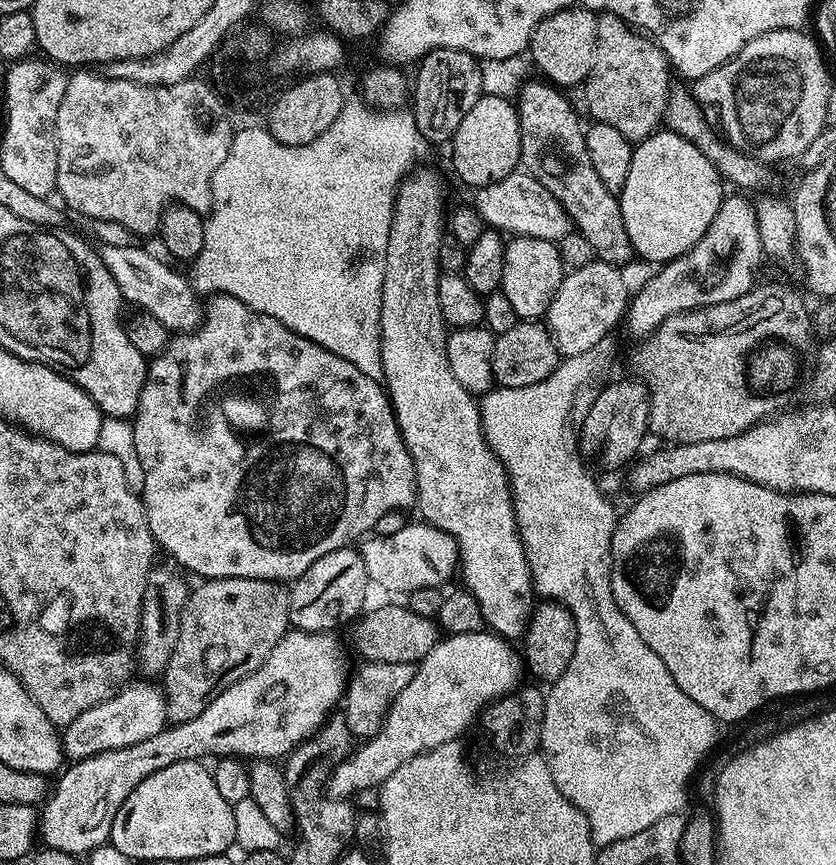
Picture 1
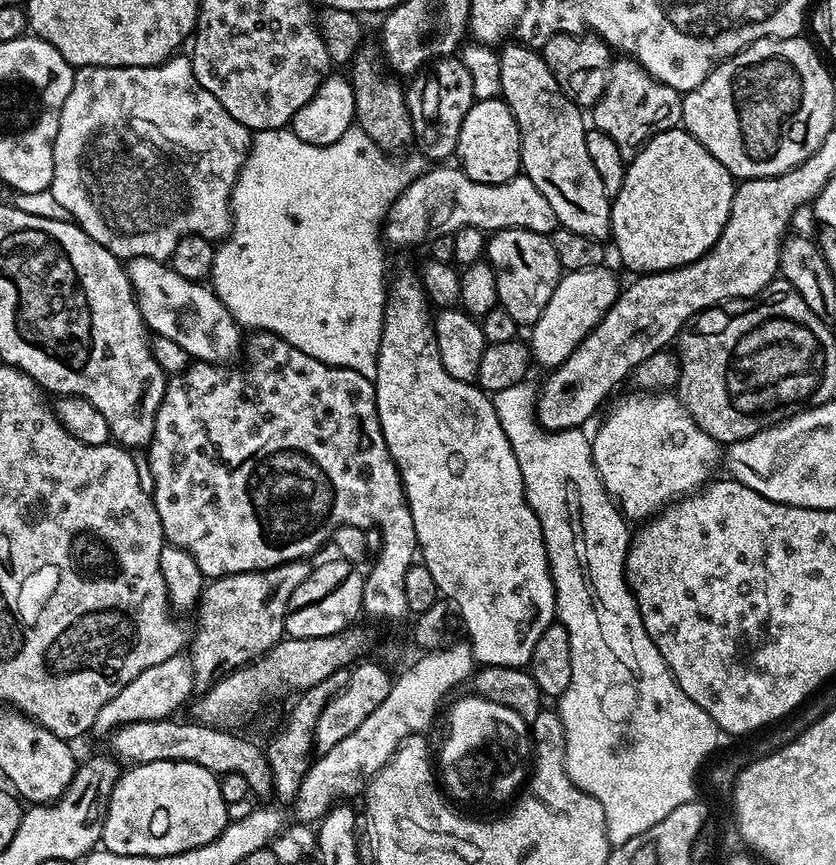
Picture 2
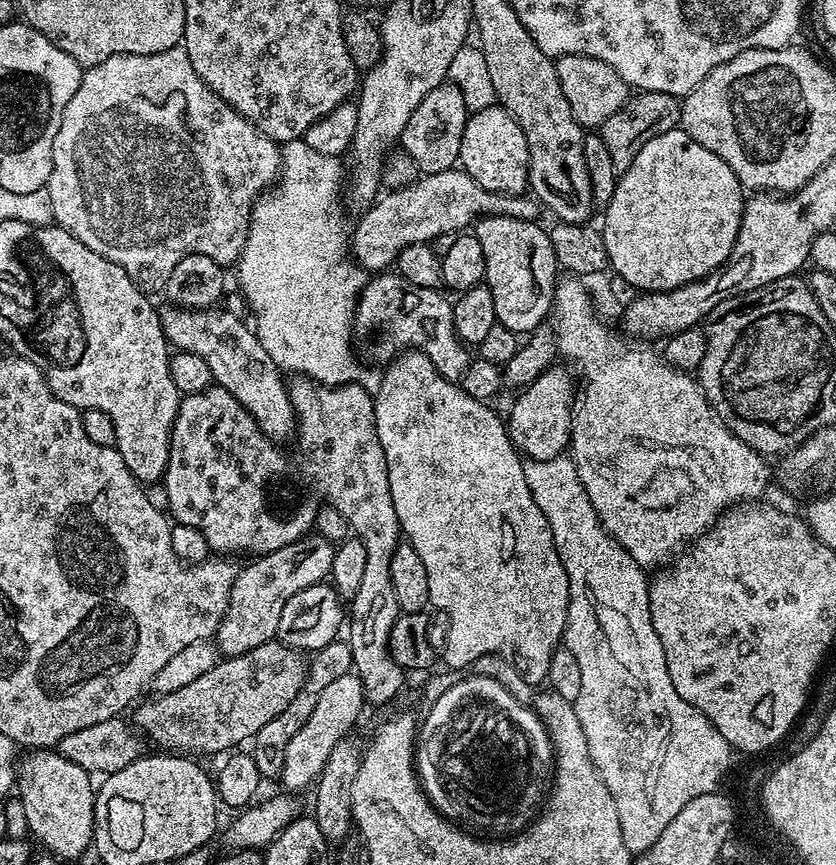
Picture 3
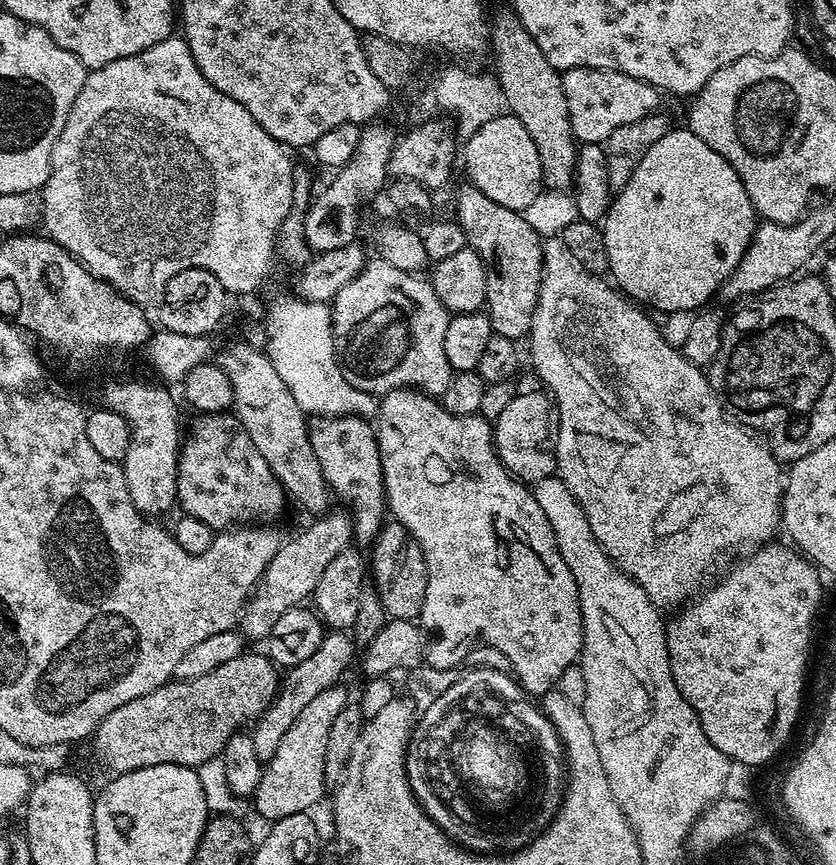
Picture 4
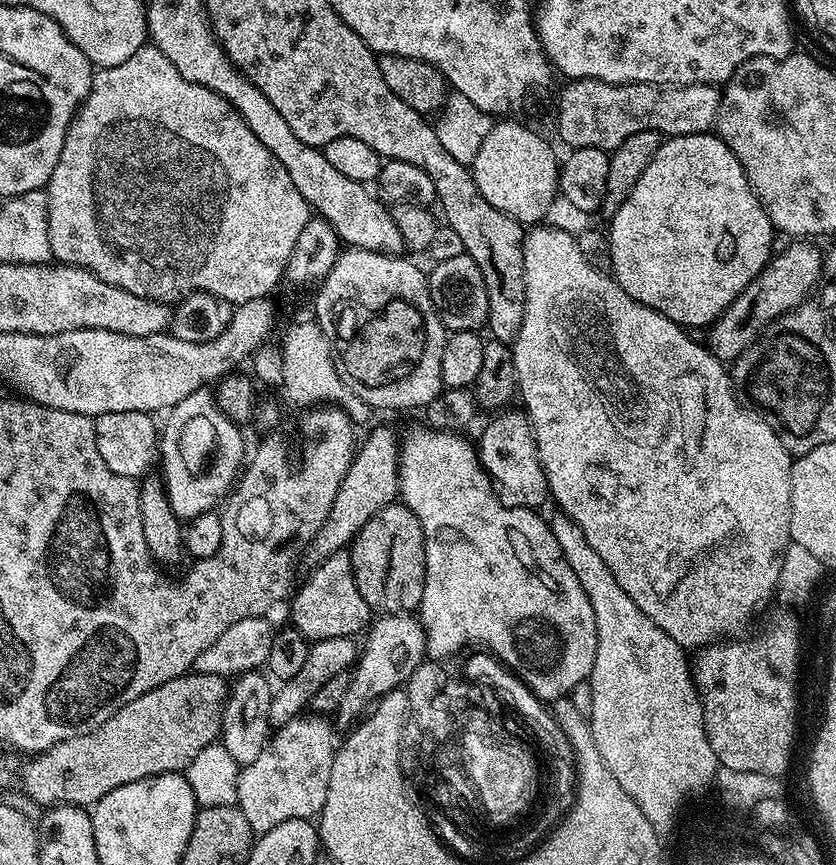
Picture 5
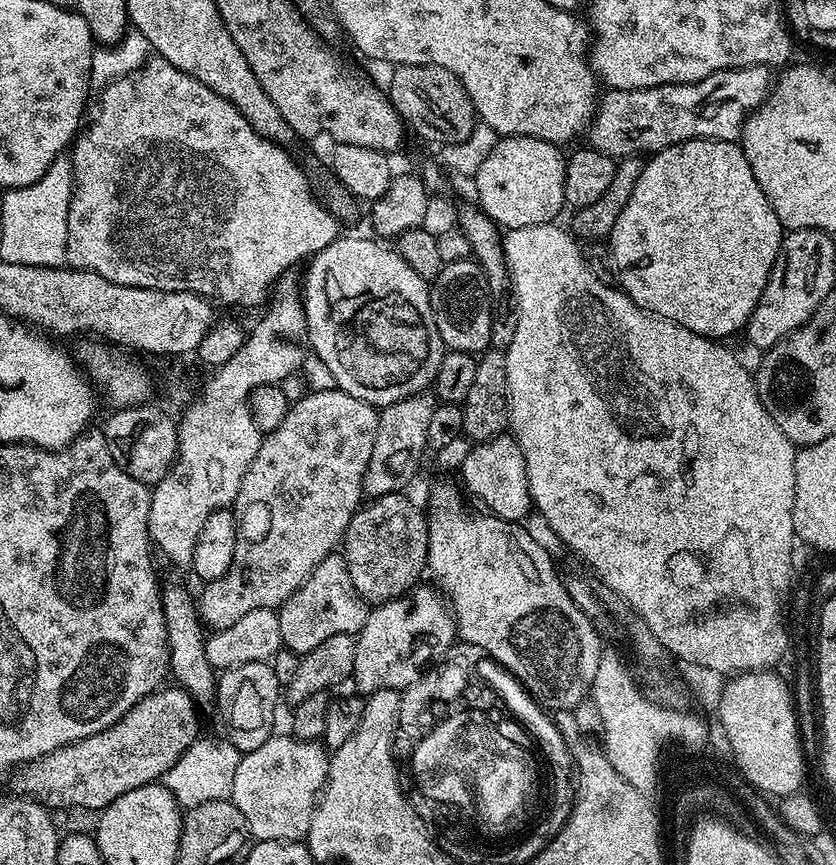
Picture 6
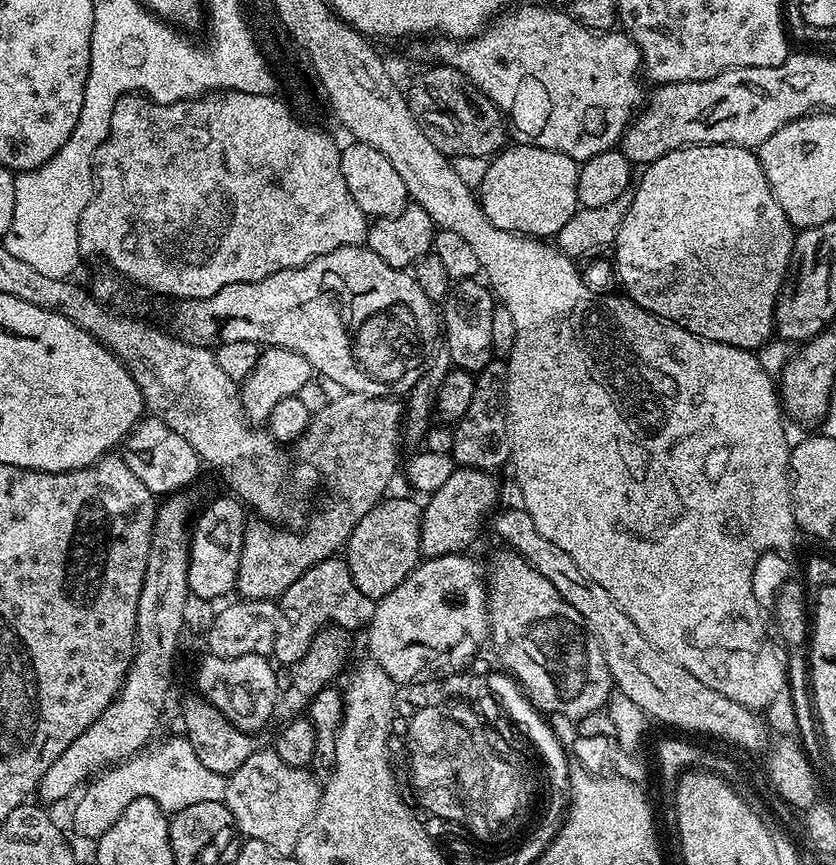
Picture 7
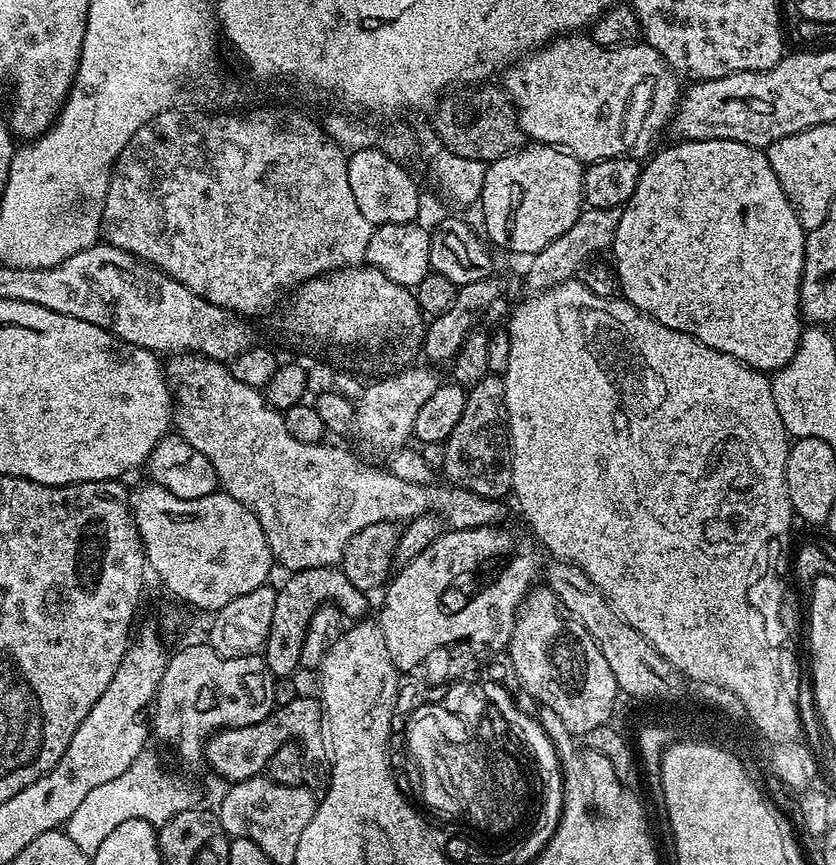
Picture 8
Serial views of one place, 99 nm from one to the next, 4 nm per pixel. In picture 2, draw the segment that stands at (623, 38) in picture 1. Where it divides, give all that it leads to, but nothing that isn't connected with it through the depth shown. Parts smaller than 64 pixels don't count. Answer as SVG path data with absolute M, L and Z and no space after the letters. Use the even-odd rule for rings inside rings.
M616 58L608 69L608 85L602 98L590 109L590 124L606 138L614 138L618 154L630 162L648 141L681 123L683 101L681 93L655 80L636 60Z

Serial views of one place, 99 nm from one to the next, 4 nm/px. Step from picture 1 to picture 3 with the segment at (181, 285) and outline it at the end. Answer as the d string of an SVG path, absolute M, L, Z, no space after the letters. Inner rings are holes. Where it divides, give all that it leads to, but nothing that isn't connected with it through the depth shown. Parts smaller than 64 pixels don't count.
M172 306L176 308L163 309L160 312L160 322L164 326L164 334L169 345L175 346L182 352L193 352L205 360L207 366L213 372L213 381L221 388L226 389L234 399L239 402L252 419L256 421L261 432L269 439L279 440L295 429L295 412L289 398L287 383L282 380L283 373L269 356L255 333L232 312L224 310L189 310L184 306Z

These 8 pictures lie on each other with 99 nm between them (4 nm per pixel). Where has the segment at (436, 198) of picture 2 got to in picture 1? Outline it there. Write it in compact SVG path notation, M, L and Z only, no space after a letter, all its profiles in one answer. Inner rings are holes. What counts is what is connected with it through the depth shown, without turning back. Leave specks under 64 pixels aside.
M523 170L512 172L497 184L475 189L474 196L474 207L489 229L512 236L529 236L553 242L561 240L570 231L568 215L558 198L554 198L554 194L550 194L542 182Z

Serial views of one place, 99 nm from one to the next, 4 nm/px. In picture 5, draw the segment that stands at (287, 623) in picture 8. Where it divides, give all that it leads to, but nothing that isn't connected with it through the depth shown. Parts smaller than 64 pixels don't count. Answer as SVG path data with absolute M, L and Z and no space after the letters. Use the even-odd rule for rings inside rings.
M341 550L330 554L315 566L317 568L309 574L308 581L301 588L299 585L291 597L291 627L299 631L308 642L343 636L359 637L359 632L361 631L361 635L369 627L374 612L368 607L366 598L362 598L362 593L358 590L358 582L354 582L351 555Z

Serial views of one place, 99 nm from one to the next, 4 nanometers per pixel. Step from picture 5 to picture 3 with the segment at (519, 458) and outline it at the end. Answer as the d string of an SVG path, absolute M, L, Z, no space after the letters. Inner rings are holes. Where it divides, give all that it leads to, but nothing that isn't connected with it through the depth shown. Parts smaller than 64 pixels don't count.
M553 367L519 393L512 413L506 416L508 436L525 457L553 460L569 447L574 423L572 380L562 369Z

